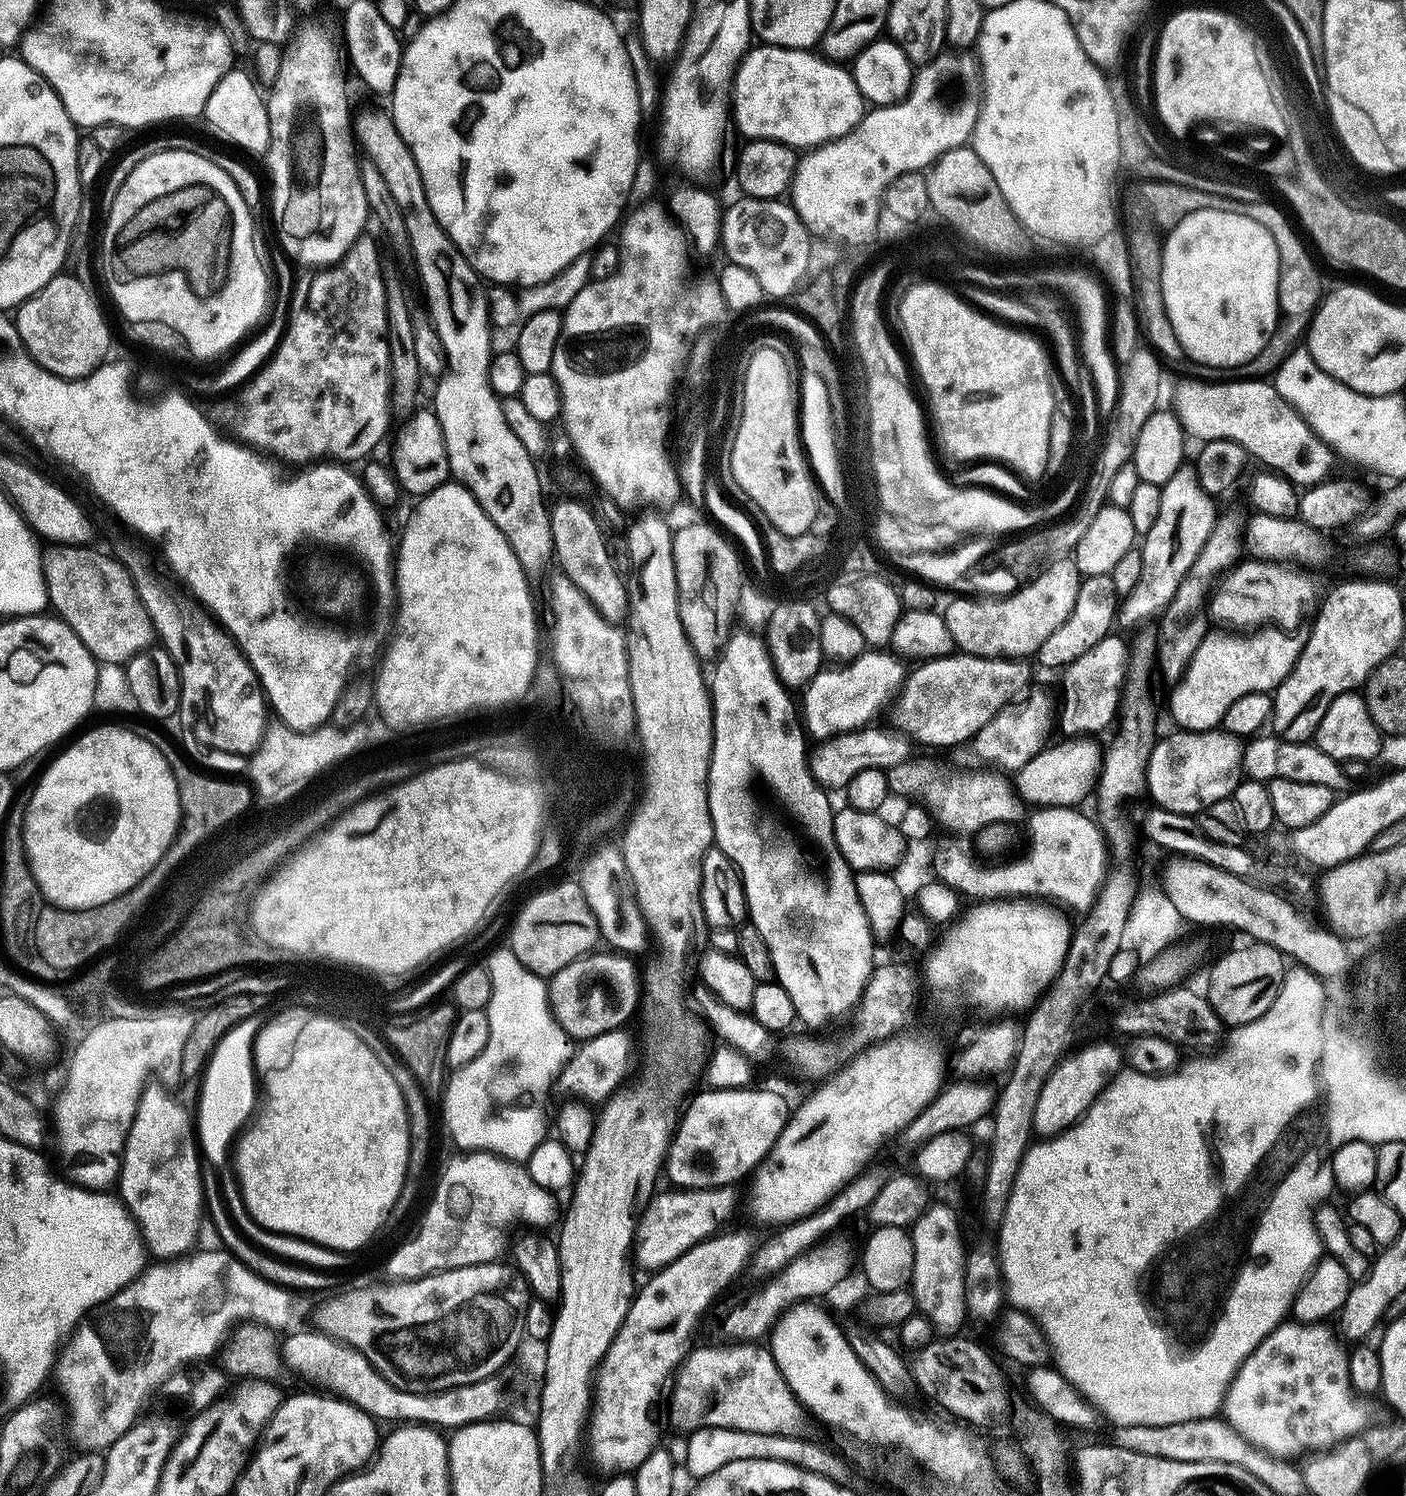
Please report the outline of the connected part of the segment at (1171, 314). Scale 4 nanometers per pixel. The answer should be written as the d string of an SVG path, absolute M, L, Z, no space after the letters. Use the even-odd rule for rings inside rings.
M1203 208L1178 222L1176 231L1168 236L1166 255L1162 258L1162 266L1158 269L1159 299L1164 305L1166 314L1170 318L1170 326L1178 338L1178 342L1184 347L1184 356L1187 359L1197 360L1208 368L1233 368L1239 369L1241 365L1250 363L1259 351L1267 346L1271 338L1268 328L1272 328L1274 314L1276 312L1276 248L1272 248L1272 240L1264 236L1264 228L1256 228L1248 220L1240 220L1240 216L1227 216L1225 211L1217 208Z

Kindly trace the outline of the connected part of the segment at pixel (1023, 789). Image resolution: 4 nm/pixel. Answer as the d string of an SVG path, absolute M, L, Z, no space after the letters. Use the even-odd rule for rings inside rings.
M1092 738L1078 740L1066 748L1045 749L1026 762L1015 773L1014 792L1025 805L1036 808L1070 808L1091 791L1101 771L1102 756L1097 741Z

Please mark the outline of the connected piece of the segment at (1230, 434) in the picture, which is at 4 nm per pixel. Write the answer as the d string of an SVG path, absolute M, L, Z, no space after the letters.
M1235 378L1229 384L1207 384L1204 380L1184 380L1176 388L1172 400L1176 403L1174 413L1185 431L1197 435L1206 441L1229 440L1238 442L1242 450L1246 450L1253 461L1256 460L1265 469L1277 473L1296 486L1323 484L1333 474L1332 447L1322 440L1301 416L1278 394L1275 383L1267 379Z

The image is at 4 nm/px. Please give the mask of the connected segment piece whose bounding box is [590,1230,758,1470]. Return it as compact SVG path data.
M729 1230L721 1231L719 1234L709 1236L707 1240L698 1242L690 1250L686 1250L686 1254L682 1254L674 1262L670 1262L666 1267L659 1269L648 1280L648 1285L644 1289L639 1289L635 1295L630 1307L628 1307L628 1316L624 1319L624 1325L618 1330L618 1334L612 1339L612 1344L608 1347L608 1352L604 1355L603 1360L600 1362L598 1375L594 1380L594 1411L590 1416L590 1440L592 1436L592 1450L597 1458L604 1464L609 1464L610 1467L616 1468L612 1470L635 1470L644 1459L649 1456L652 1451L657 1447L656 1441L656 1424L652 1421L652 1403L656 1400L656 1395L665 1388L666 1385L673 1379L674 1373L679 1369L680 1365L684 1362L684 1357L690 1351L690 1345L693 1343L692 1331L696 1328L696 1323L704 1316L704 1311L712 1304L712 1299L715 1298L719 1292L724 1292L736 1279L740 1276L740 1271L747 1266L748 1263L753 1263L758 1247L758 1239L752 1232L728 1232Z

